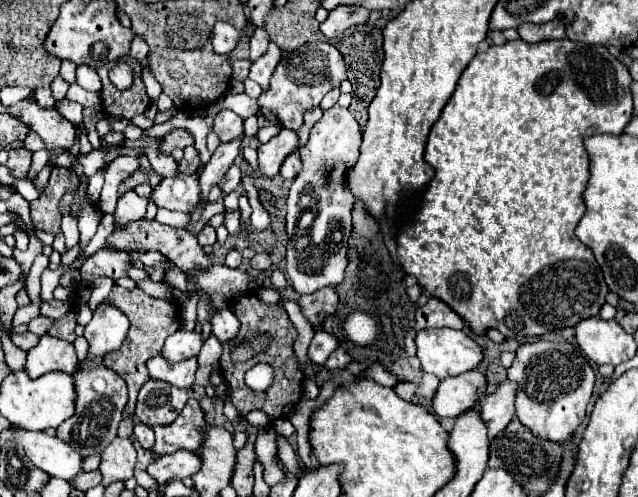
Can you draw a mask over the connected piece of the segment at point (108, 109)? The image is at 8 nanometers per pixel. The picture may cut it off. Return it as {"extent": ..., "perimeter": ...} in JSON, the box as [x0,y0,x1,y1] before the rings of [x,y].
{"extent":[96,58,150,120],"perimeter":[[[130,58],[130,66],[134,68],[134,84],[130,90],[126,92],[118,92],[112,88],[110,80],[108,80],[108,70],[110,66],[100,66],[96,72],[102,80],[102,112],[106,116],[120,116],[120,118],[128,118],[132,120],[134,116],[138,114],[144,114],[146,108],[150,106],[150,98],[146,96],[146,90],[144,90],[144,82],[140,78],[140,62]]]}

